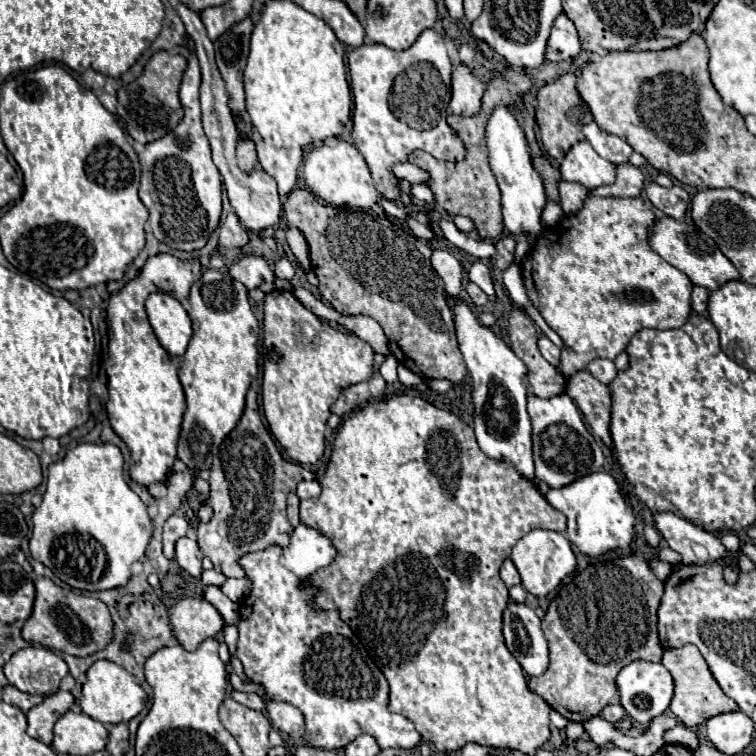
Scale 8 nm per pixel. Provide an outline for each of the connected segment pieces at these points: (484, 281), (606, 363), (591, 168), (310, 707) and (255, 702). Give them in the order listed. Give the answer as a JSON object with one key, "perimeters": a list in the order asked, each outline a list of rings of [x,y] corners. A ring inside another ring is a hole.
{"perimeters":[[[[474,261],[468,275],[470,275],[470,281],[476,283],[484,293],[488,293],[490,297],[494,297],[494,285],[492,285],[492,275],[490,275],[490,265],[482,263],[482,261]]],[[[596,358],[592,360],[588,365],[588,370],[602,383],[608,383],[616,377],[616,366],[613,361],[608,359]]],[[[588,141],[576,143],[562,159],[560,173],[564,181],[576,181],[584,187],[610,185],[616,179],[614,163],[602,159]]],[[[300,523],[292,533],[290,545],[286,549],[268,547],[268,551],[248,553],[244,559],[240,559],[240,565],[252,579],[254,587],[240,605],[240,637],[236,645],[236,657],[242,661],[246,677],[264,685],[272,701],[292,703],[304,713],[304,739],[308,745],[322,749],[340,749],[352,743],[360,733],[368,733],[376,737],[382,749],[412,749],[420,743],[420,733],[410,719],[388,711],[388,681],[370,659],[356,633],[340,619],[340,613],[336,609],[324,611],[310,605],[310,601],[320,595],[320,589],[312,583],[314,571],[332,565],[336,555],[338,549],[324,533]]],[[[234,691],[232,693],[232,699],[236,699],[238,703],[250,707],[250,709],[256,709],[256,711],[266,711],[266,703],[260,695],[256,693],[240,693],[240,691]]]]}

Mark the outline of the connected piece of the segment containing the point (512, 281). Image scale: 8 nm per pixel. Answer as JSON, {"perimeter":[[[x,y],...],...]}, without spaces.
{"perimeter":[[[510,265],[510,267],[504,271],[504,285],[506,285],[508,295],[512,297],[514,305],[518,305],[518,307],[522,307],[524,311],[528,311],[528,315],[534,319],[534,323],[536,323],[559,348],[566,347],[563,340],[556,335],[556,331],[550,329],[550,327],[542,321],[540,311],[530,303],[530,299],[528,299],[528,295],[526,295],[526,287],[524,287],[522,273],[520,273],[520,267],[518,267],[518,265]]]}

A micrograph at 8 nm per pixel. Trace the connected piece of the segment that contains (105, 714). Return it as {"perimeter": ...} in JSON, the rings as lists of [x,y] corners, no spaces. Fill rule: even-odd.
{"perimeter":[[[96,661],[88,673],[88,681],[82,687],[82,711],[90,715],[92,719],[104,723],[104,725],[116,725],[116,723],[128,723],[132,717],[136,717],[144,705],[146,705],[146,691],[134,681],[134,677],[124,671],[124,667],[112,663],[112,661]]]}

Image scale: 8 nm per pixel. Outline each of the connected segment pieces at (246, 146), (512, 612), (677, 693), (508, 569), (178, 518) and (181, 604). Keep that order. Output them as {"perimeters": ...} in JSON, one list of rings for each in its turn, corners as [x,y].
{"perimeters":[[[[240,137],[238,141],[238,149],[236,149],[236,157],[238,157],[238,165],[244,171],[252,171],[256,165],[256,143],[252,137]]],[[[510,601],[504,611],[504,639],[510,653],[530,677],[538,677],[548,669],[548,639],[542,633],[540,619],[534,609],[524,603]]],[[[682,645],[682,647],[672,647],[664,651],[662,665],[670,671],[674,679],[674,697],[670,703],[670,711],[686,725],[686,727],[696,727],[704,721],[708,721],[712,715],[720,715],[724,711],[734,711],[738,709],[736,703],[724,695],[716,679],[712,677],[704,657],[700,655],[696,645]]],[[[510,559],[504,561],[504,565],[502,565],[502,569],[500,569],[500,577],[502,577],[502,581],[506,583],[506,587],[512,587],[512,585],[520,585],[520,583],[522,583],[520,573],[518,573],[518,569],[514,567],[514,563],[512,563]]],[[[172,515],[166,523],[164,523],[164,555],[168,559],[174,559],[174,545],[180,537],[186,537],[188,531],[188,521],[182,515]]],[[[186,597],[178,601],[170,609],[170,623],[176,639],[188,651],[194,651],[204,639],[216,637],[224,627],[218,609],[202,597]]]]}

